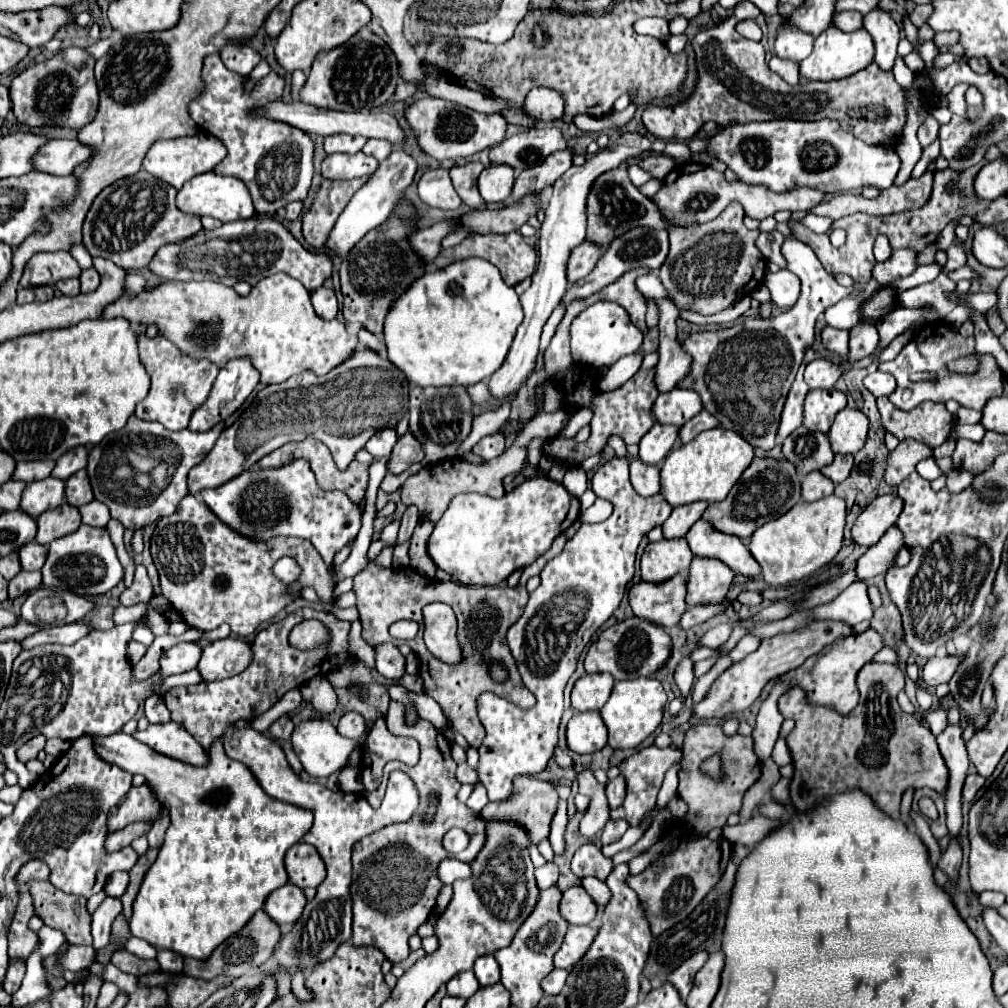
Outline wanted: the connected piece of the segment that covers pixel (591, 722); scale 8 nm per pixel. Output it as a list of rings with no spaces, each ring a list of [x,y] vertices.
[[[599,711],[573,715],[567,723],[567,745],[573,753],[595,753],[607,745],[607,731]]]

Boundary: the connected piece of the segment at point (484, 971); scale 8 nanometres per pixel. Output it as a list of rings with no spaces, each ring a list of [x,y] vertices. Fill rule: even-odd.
[[[485,955],[485,957],[479,957],[475,961],[475,967],[473,967],[473,973],[477,977],[477,981],[481,983],[481,987],[487,987],[487,985],[495,985],[499,983],[499,965],[495,961],[493,955]]]

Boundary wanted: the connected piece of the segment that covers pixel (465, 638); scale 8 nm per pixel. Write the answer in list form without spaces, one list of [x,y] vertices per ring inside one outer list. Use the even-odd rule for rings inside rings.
[[[369,563],[369,567],[365,571],[361,571],[361,581],[355,581],[355,583],[361,585],[361,597],[357,597],[357,609],[359,609],[359,619],[363,623],[363,641],[369,643],[371,647],[379,647],[385,641],[391,641],[389,625],[395,623],[397,619],[413,619],[419,624],[417,637],[413,641],[409,641],[407,645],[413,649],[413,653],[417,655],[417,659],[421,663],[419,675],[423,675],[423,679],[425,679],[425,691],[443,707],[443,713],[451,717],[455,729],[467,739],[469,745],[479,747],[485,737],[483,725],[477,723],[477,709],[475,709],[475,699],[479,693],[491,691],[525,709],[535,703],[535,695],[523,685],[517,663],[505,641],[507,629],[521,617],[521,613],[527,605],[527,599],[529,599],[529,593],[525,589],[527,579],[521,579],[515,589],[511,589],[511,587],[469,587],[469,585],[459,585],[453,581],[441,583],[441,581],[423,577],[411,567],[383,569],[375,563]],[[435,601],[448,604],[457,615],[459,643],[461,643],[463,657],[465,657],[463,663],[459,663],[459,665],[445,665],[443,661],[439,661],[437,657],[433,657],[427,651],[423,639],[425,627],[422,609],[423,605],[435,603]],[[487,657],[495,657],[497,661],[507,665],[509,681],[495,683],[489,677],[487,665],[485,665]]]

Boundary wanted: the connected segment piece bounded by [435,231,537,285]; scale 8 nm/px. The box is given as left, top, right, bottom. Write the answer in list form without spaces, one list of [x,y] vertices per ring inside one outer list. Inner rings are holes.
[[[513,231],[513,233],[505,233],[505,235],[469,235],[457,247],[443,249],[435,259],[435,265],[441,269],[441,267],[447,267],[449,263],[453,263],[457,259],[465,259],[465,257],[483,257],[483,259],[491,261],[493,265],[497,265],[497,269],[501,271],[501,277],[507,285],[517,285],[519,281],[531,277],[535,271],[535,261],[537,261],[533,247],[529,247],[525,243],[525,239],[521,237],[519,231]]]

